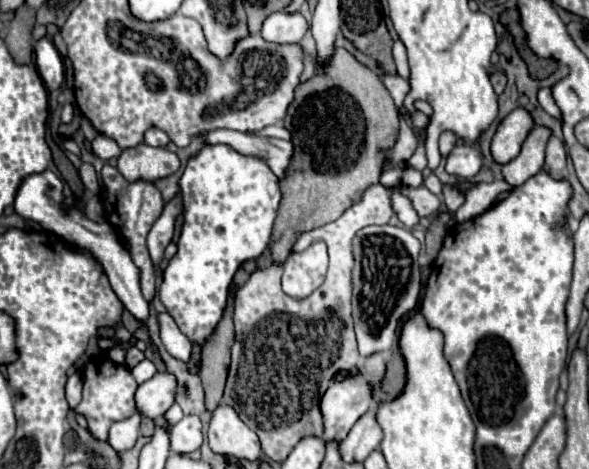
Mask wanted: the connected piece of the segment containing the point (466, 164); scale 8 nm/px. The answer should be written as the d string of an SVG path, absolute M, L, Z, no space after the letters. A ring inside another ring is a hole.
M458 143L446 157L446 173L456 175L460 179L474 177L482 167L482 151L478 145Z

